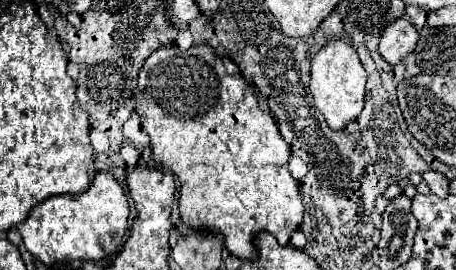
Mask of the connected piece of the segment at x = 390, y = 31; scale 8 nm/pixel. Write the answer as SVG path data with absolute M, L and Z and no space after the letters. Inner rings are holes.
M397 18L395 22L387 24L383 36L379 36L379 52L389 64L401 62L409 52L413 52L417 44L417 30L407 22L407 18Z

